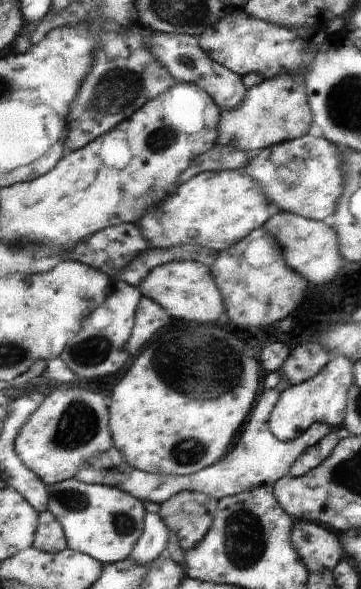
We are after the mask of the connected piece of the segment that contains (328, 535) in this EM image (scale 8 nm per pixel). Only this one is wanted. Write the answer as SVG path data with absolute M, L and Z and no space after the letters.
M297 521L291 540L309 573L332 572L344 557L338 534L317 523Z

